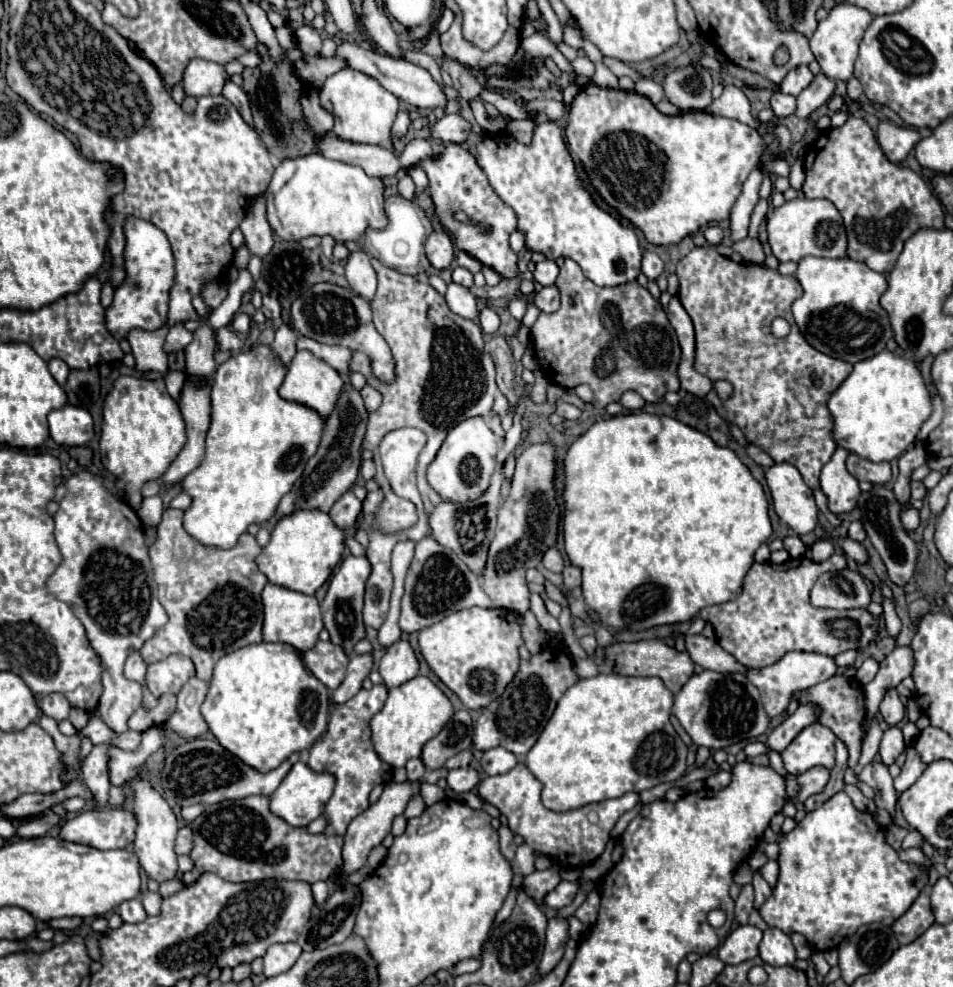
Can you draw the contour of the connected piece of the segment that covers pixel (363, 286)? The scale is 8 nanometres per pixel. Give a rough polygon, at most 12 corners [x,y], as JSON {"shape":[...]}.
{"shape":[[351,252],[345,262],[349,286],[367,300],[377,276],[367,252]]}

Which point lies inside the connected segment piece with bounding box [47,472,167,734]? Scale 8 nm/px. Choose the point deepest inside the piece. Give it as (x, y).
(106, 576)

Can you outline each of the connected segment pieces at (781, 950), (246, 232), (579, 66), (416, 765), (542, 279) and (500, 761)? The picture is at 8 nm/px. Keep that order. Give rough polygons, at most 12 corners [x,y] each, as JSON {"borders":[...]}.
{"borders":[[[767,928],[759,956],[771,966],[793,966],[797,960],[791,938]],[[255,198],[241,222],[249,252],[265,258],[275,238],[267,204]],[[575,58],[577,74],[593,76],[595,64],[589,58]],[[421,758],[407,762],[409,782],[421,780],[425,774],[425,764]],[[553,260],[537,264],[533,278],[541,286],[555,284],[559,266]],[[505,748],[483,752],[481,766],[489,776],[507,774],[517,764]]]}

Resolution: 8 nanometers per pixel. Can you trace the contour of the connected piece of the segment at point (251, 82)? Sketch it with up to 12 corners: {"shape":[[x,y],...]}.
{"shape":[[291,62],[245,68],[255,130],[279,160],[315,152]]}

